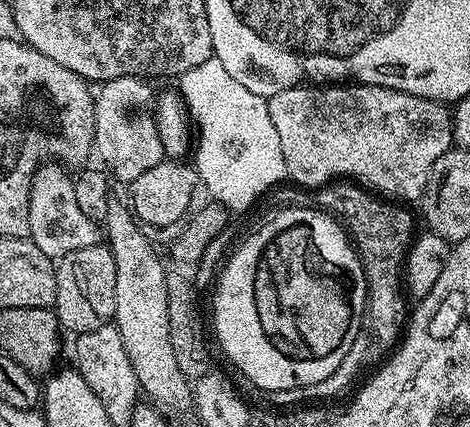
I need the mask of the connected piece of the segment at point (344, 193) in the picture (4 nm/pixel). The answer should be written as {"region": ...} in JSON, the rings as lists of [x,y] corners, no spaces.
{"region":[[[332,181],[318,188],[314,195],[314,206],[337,220],[359,254],[363,275],[367,279],[367,305],[357,337],[353,345],[349,345],[349,353],[345,353],[341,365],[337,365],[337,369],[333,369],[333,373],[329,373],[325,381],[317,381],[317,385],[266,392],[265,399],[275,407],[291,407],[294,403],[305,402],[306,399],[331,399],[342,391],[350,392],[351,382],[366,367],[374,368],[398,344],[409,318],[403,264],[413,242],[413,230],[411,231],[411,215],[403,208],[406,206],[388,201],[355,181]]]}

